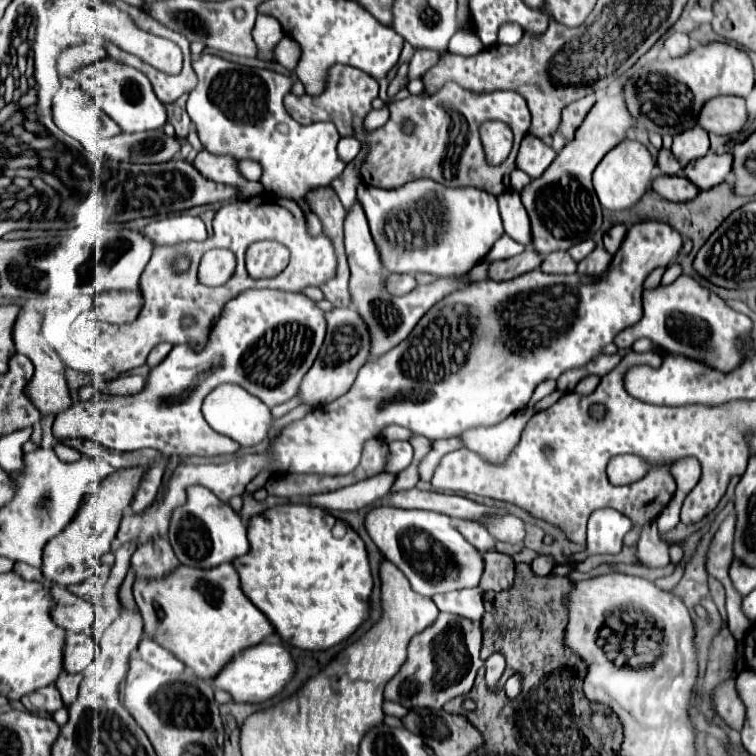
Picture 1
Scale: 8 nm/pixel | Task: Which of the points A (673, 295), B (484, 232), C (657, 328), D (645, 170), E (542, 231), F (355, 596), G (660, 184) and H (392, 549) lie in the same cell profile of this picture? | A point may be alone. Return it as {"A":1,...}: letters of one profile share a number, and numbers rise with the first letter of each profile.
{"A":1,"B":2,"C":1,"D":3,"E":4,"F":5,"G":6,"H":7}

